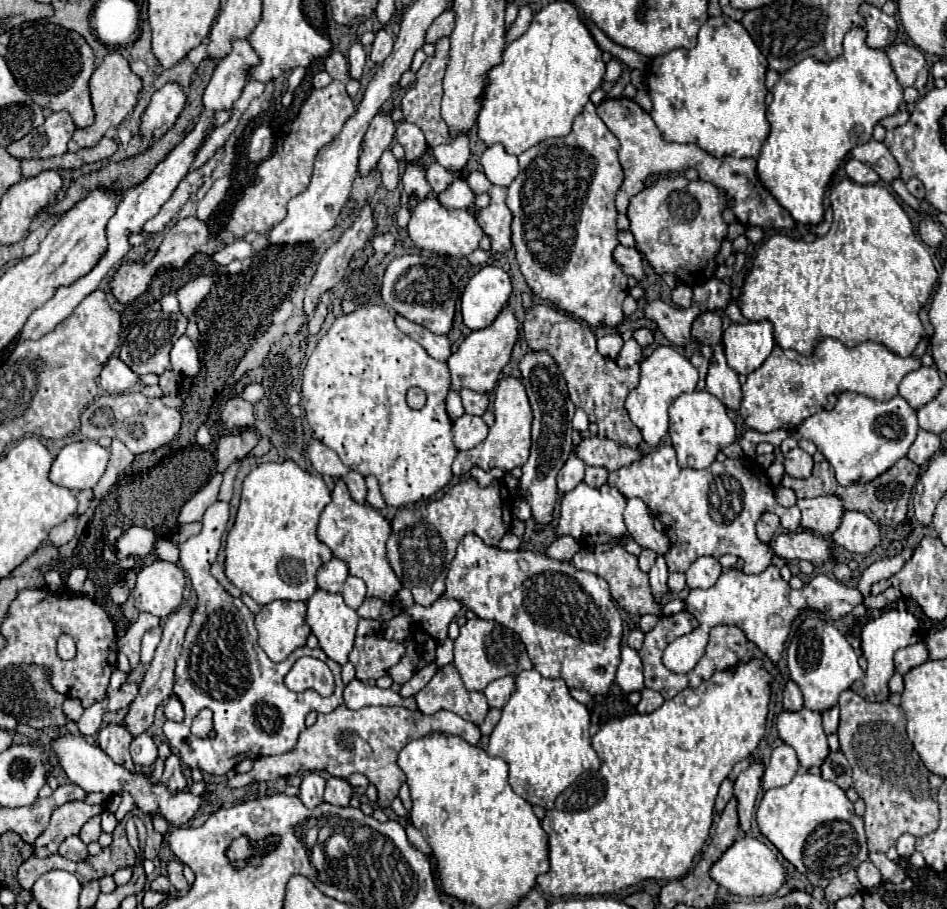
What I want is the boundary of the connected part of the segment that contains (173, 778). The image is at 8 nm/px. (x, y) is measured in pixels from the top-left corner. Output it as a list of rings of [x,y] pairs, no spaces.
[[[170,756],[166,760],[166,768],[164,768],[164,774],[162,774],[162,780],[160,780],[172,794],[178,794],[178,792],[184,792],[184,788],[188,786],[186,782],[186,776],[182,774],[182,768],[180,768],[180,760],[178,756]]]

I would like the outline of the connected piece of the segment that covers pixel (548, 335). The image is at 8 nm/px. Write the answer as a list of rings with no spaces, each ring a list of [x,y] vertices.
[[[540,304],[526,312],[524,320],[524,336],[530,346],[530,350],[546,350],[554,356],[556,364],[560,366],[566,384],[568,394],[576,408],[582,408],[588,414],[588,420],[598,424],[600,436],[616,440],[624,446],[640,446],[642,444],[642,432],[634,422],[630,422],[630,416],[626,414],[624,400],[634,386],[638,386],[640,378],[640,364],[622,368],[612,358],[602,356],[596,350],[596,336],[594,332],[582,322],[576,320],[572,314],[566,314],[564,310],[558,310],[552,304]]]

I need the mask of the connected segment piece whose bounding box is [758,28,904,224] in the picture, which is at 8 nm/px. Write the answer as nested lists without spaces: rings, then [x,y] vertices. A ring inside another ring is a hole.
[[[852,28],[846,36],[844,36],[844,54],[830,60],[830,62],[820,62],[816,58],[804,58],[802,62],[798,62],[796,66],[792,66],[790,70],[782,72],[780,74],[780,80],[774,84],[772,88],[772,104],[768,106],[768,122],[770,122],[770,134],[760,150],[760,156],[758,156],[758,176],[762,180],[762,184],[770,190],[770,194],[792,214],[792,218],[798,222],[798,224],[820,224],[822,222],[822,216],[824,216],[824,208],[822,208],[822,196],[824,196],[824,190],[826,190],[826,184],[830,182],[834,170],[842,164],[842,158],[856,146],[856,144],[864,144],[872,138],[872,128],[878,124],[878,120],[882,120],[884,116],[890,116],[898,110],[898,106],[902,104],[902,86],[898,84],[898,78],[894,74],[894,68],[890,66],[890,60],[886,58],[886,52],[884,50],[876,50],[876,48],[870,48],[866,44],[866,30],[864,28]]]

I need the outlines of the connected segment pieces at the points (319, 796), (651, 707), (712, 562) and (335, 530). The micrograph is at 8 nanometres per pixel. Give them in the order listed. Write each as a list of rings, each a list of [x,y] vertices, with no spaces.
[[[308,772],[308,774],[302,778],[298,798],[302,800],[302,804],[304,804],[306,808],[316,808],[318,804],[324,802],[324,786],[326,786],[326,780],[324,780],[320,774]]]
[[[644,688],[644,690],[642,690],[642,700],[638,702],[636,710],[638,710],[640,714],[654,712],[656,708],[660,708],[660,706],[662,706],[662,702],[664,702],[664,698],[662,698],[656,690],[648,690],[648,688]]]
[[[702,556],[696,558],[684,574],[686,574],[688,588],[710,588],[722,574],[722,566],[718,564],[716,558]]]
[[[338,480],[332,490],[332,502],[324,508],[318,524],[318,540],[324,542],[334,558],[348,564],[348,572],[366,582],[366,596],[380,598],[384,602],[394,602],[402,584],[398,582],[388,558],[386,558],[386,540],[390,536],[390,522],[370,504],[358,504],[350,498],[348,488]]]

